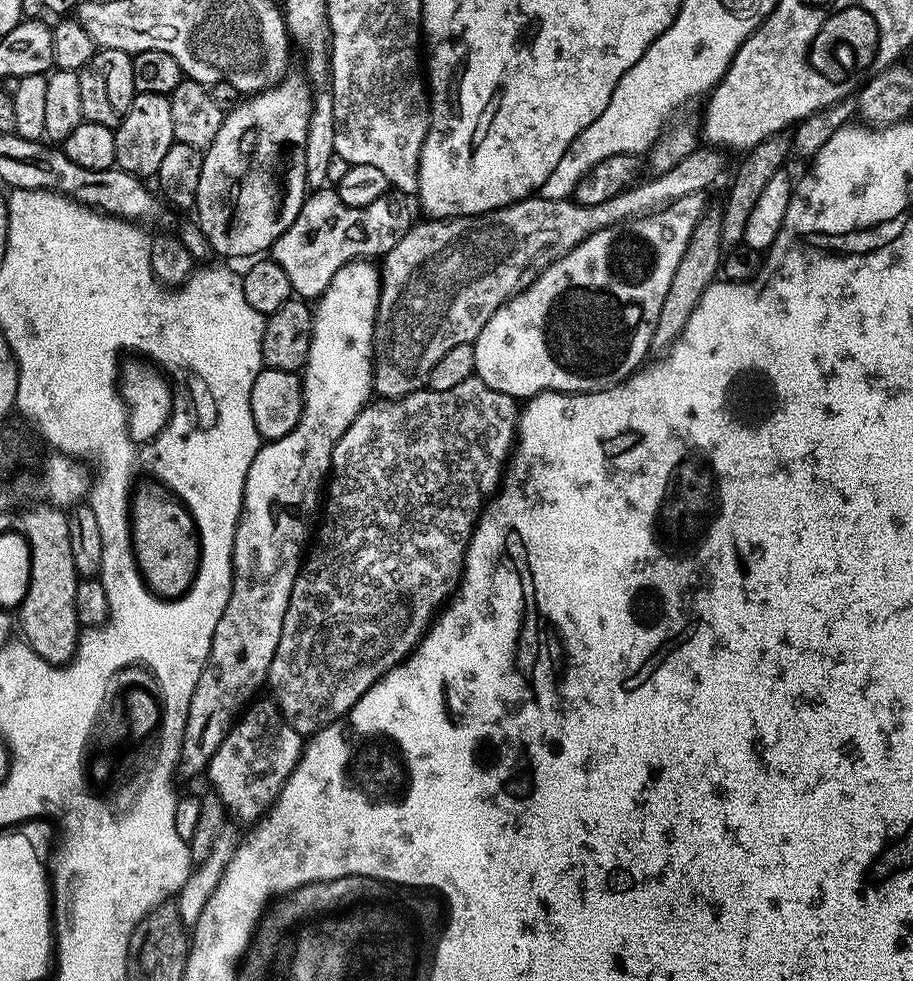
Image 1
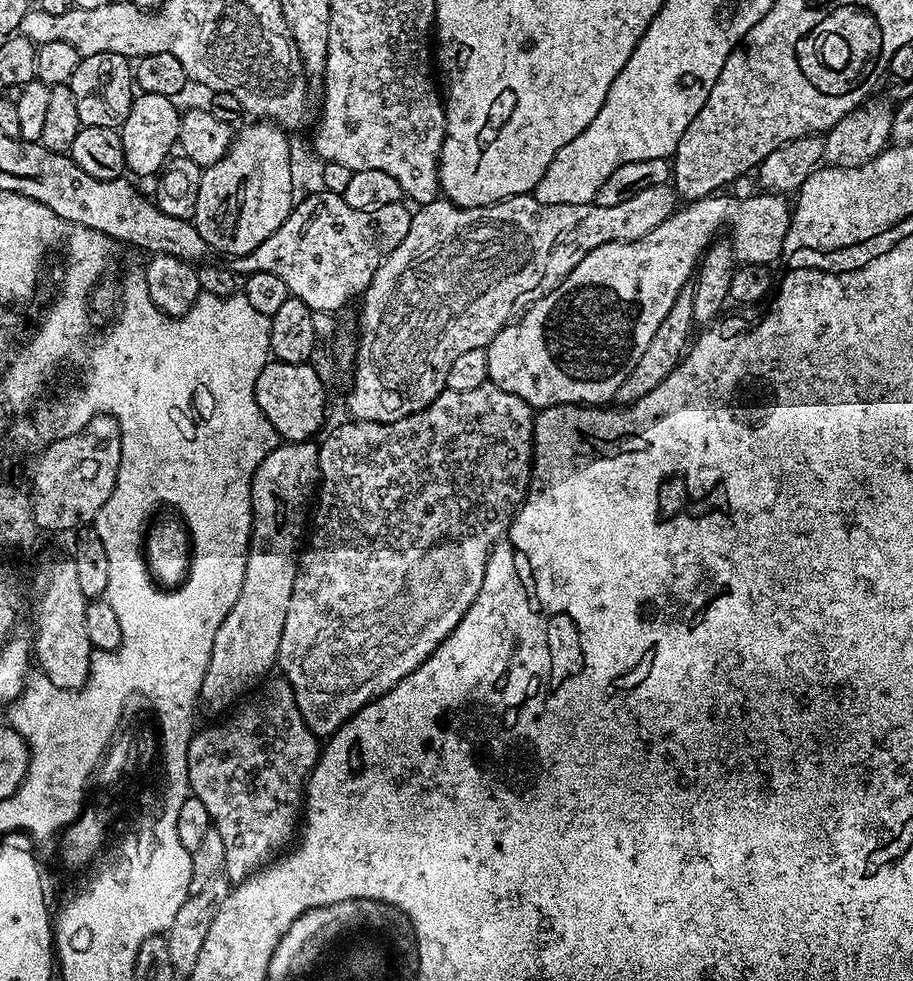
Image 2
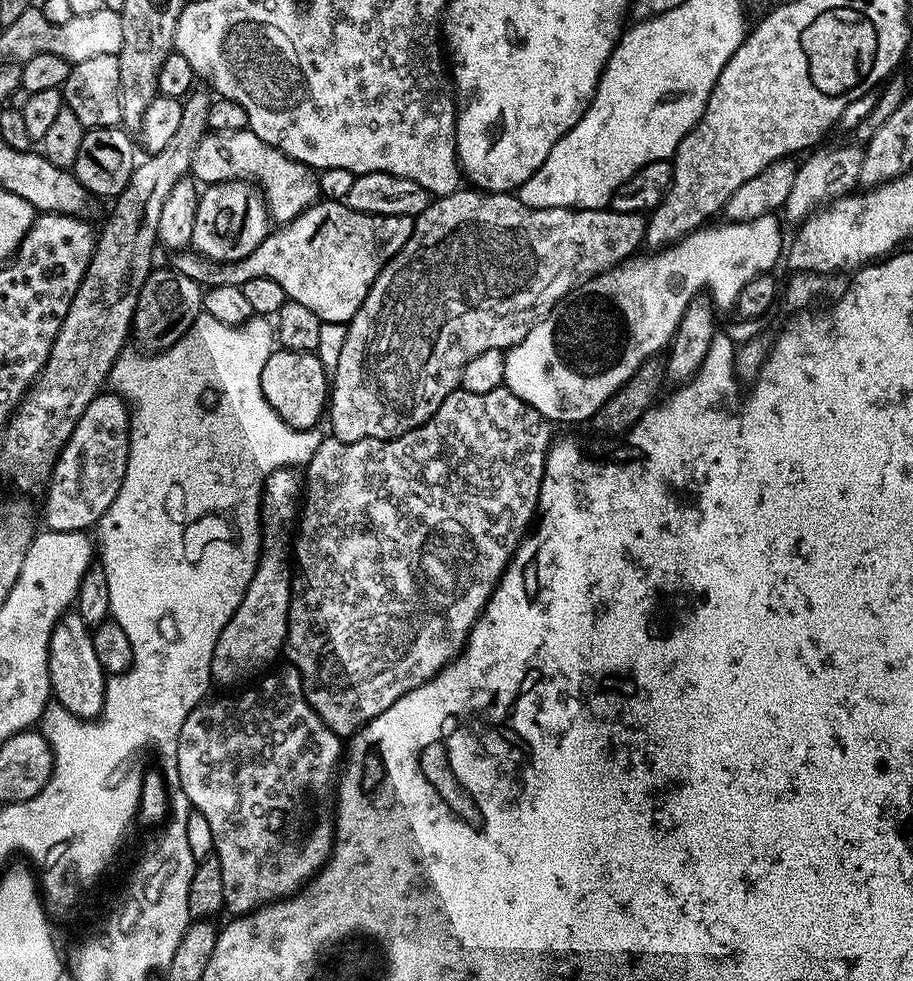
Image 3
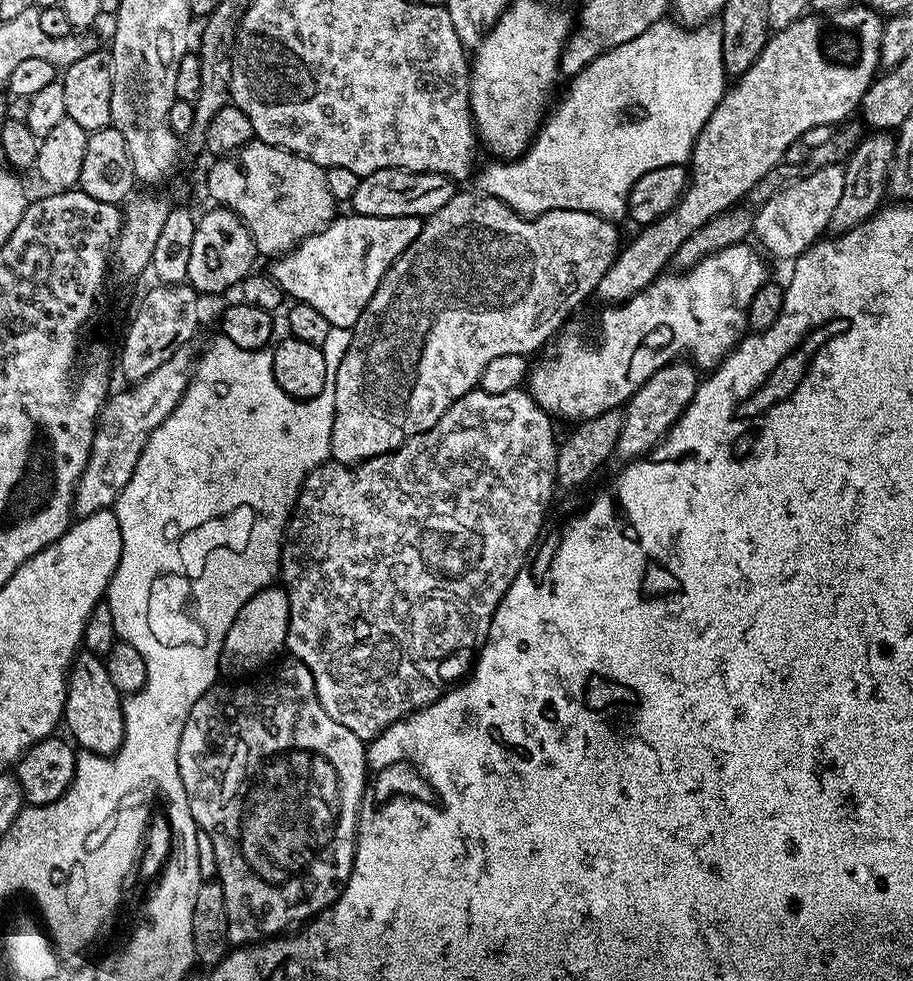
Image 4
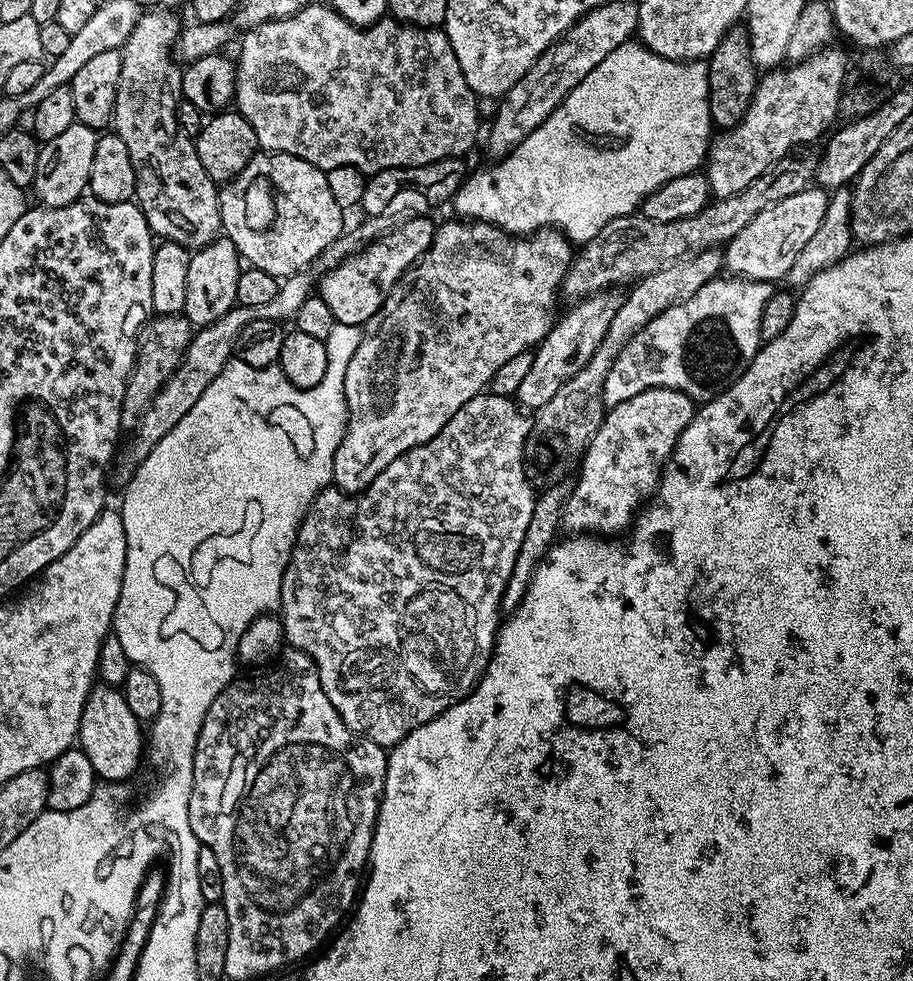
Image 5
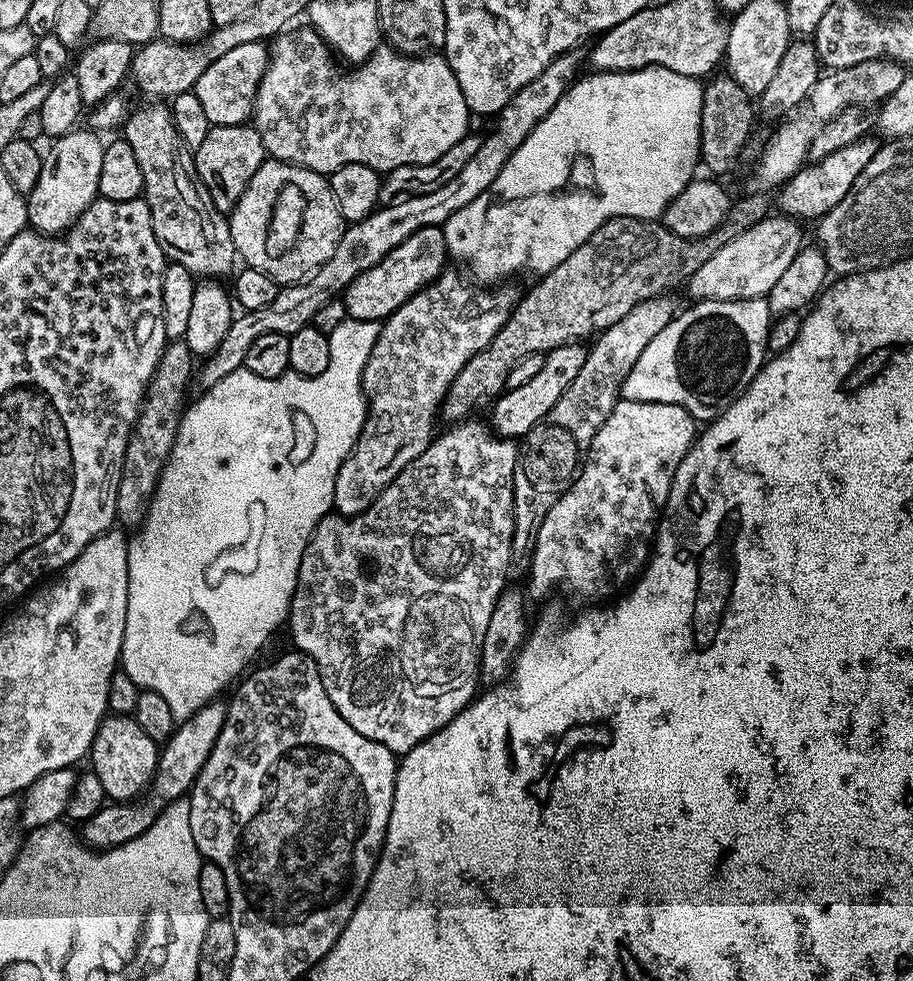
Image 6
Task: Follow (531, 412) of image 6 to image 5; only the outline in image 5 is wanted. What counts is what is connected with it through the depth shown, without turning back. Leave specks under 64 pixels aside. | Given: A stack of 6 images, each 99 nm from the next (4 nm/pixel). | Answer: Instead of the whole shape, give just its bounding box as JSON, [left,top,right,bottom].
[515,290,625,410]

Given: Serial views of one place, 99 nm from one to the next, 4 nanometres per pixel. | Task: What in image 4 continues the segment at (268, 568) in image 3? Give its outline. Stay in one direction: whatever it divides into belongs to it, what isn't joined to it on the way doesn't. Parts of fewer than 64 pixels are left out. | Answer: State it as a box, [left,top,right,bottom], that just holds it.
[220,586,290,678]

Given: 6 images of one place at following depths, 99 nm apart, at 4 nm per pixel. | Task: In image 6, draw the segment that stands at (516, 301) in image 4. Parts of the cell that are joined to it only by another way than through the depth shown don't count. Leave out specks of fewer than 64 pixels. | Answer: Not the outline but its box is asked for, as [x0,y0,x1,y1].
[332,270,517,516]

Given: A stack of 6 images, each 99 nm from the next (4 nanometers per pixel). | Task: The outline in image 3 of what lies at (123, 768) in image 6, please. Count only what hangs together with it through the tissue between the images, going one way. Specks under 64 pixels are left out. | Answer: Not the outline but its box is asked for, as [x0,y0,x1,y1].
[48,610,106,720]

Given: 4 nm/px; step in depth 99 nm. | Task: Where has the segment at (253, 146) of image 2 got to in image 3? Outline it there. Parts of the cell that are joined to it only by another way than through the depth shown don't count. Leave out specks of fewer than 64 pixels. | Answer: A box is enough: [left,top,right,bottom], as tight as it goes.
[191,180,270,264]

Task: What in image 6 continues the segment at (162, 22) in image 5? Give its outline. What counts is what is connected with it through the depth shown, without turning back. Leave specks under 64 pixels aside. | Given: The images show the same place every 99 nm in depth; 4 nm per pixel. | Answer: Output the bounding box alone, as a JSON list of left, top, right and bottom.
[122,107,238,278]

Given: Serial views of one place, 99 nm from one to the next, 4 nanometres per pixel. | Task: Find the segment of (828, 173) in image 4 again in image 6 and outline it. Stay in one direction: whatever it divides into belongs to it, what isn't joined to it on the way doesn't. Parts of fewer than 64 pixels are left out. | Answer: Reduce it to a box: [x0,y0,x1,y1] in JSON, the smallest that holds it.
[686,214,805,301]

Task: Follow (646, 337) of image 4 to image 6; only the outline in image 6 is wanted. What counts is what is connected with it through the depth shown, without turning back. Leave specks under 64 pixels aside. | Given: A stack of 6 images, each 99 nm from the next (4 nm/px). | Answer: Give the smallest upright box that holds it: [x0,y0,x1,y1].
[620,296,774,422]

